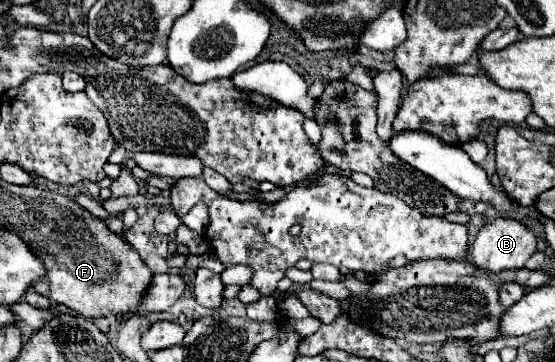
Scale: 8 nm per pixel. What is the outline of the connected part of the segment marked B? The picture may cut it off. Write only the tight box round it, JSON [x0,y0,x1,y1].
[470,217,538,273]

